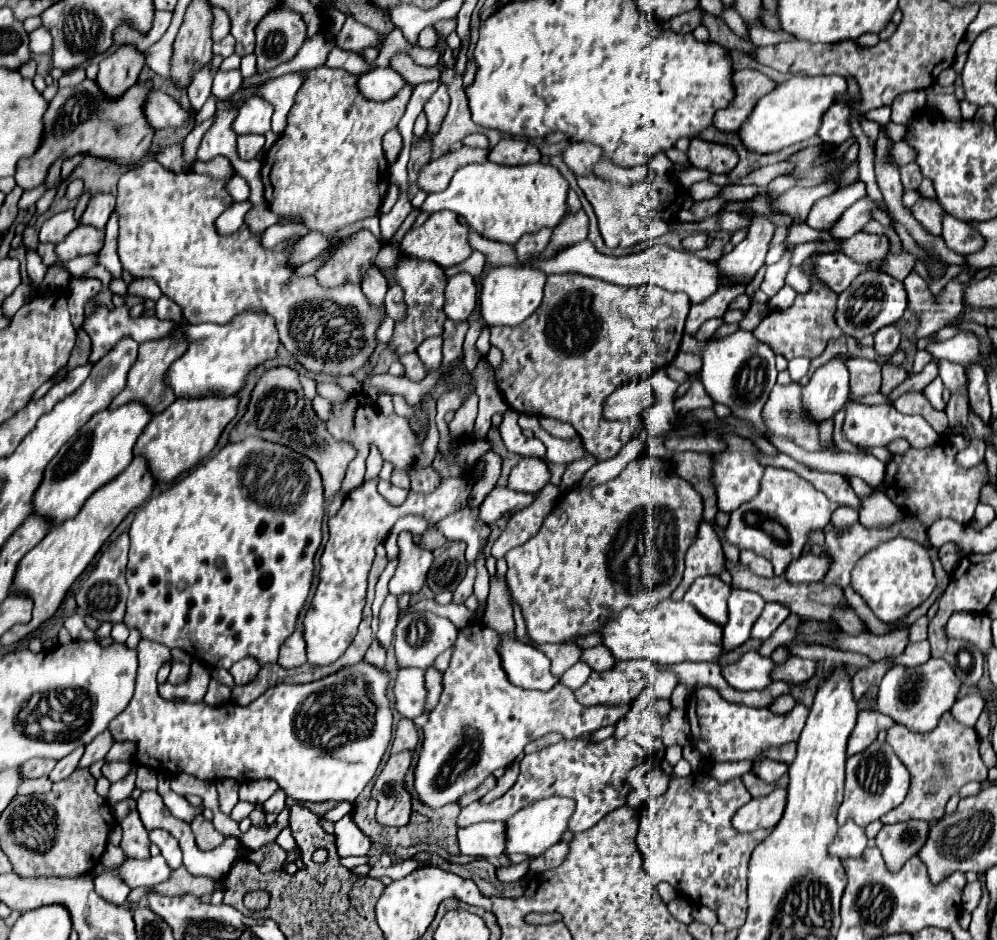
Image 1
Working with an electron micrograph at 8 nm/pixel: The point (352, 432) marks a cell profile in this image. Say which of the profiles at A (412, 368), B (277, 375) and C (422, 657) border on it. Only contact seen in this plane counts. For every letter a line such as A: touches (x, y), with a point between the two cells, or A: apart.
A: apart
B: touches (343, 441)
C: apart

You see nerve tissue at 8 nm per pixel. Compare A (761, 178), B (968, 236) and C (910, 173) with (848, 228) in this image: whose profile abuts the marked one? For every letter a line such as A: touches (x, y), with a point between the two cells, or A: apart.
A: apart
B: apart
C: apart

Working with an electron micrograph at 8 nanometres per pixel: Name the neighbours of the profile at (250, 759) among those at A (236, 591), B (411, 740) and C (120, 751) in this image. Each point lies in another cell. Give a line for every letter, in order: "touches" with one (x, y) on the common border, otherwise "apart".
A: touches (157, 642)
B: touches (392, 738)
C: touches (134, 745)

